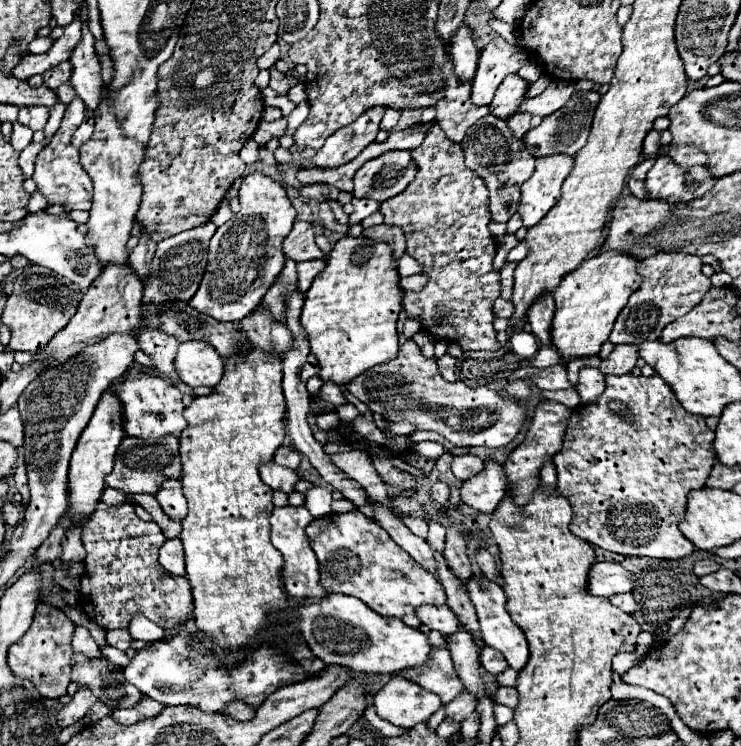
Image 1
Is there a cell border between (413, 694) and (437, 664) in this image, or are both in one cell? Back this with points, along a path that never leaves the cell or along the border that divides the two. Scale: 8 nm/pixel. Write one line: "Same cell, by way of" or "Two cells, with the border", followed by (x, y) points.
Two cells, with the border (402, 674), (404, 678), (416, 681), (422, 688), (434, 692), (434, 694), (440, 697), (442, 702), (440, 711), (432, 715), (426, 723)

